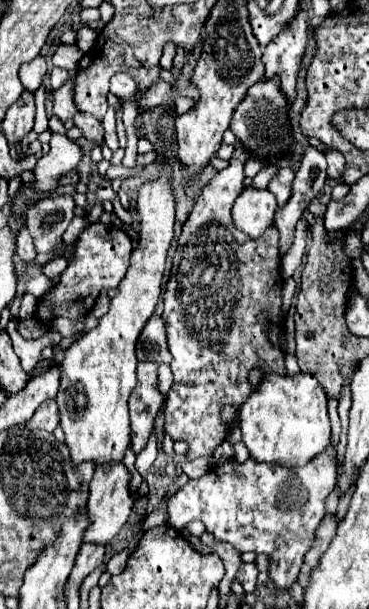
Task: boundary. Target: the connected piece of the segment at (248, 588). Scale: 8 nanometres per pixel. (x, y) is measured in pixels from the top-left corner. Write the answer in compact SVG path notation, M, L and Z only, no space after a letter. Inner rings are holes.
M244 563L236 575L236 579L242 583L246 593L252 593L256 587L256 577L258 577L258 569L254 563Z

